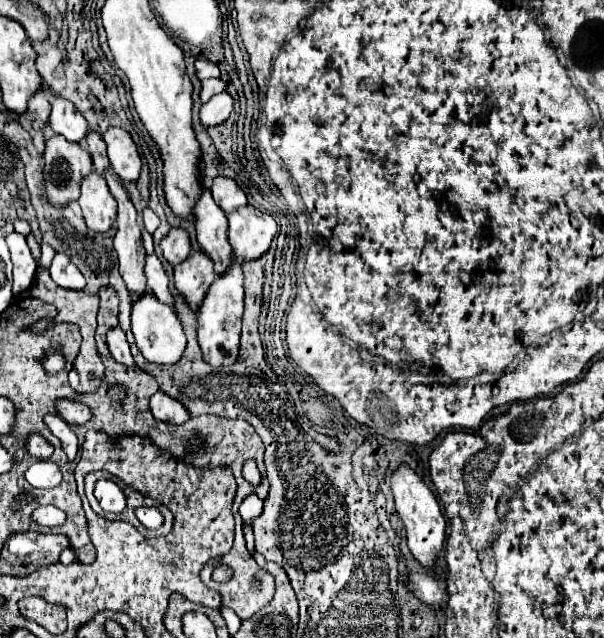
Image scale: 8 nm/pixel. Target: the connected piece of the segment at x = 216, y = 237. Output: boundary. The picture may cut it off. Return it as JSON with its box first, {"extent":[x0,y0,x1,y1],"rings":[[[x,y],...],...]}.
{"extent":[193,174,231,274],"rings":[[[201,174],[201,196],[193,210],[193,220],[197,228],[197,242],[215,262],[215,274],[221,274],[231,264],[231,244],[227,240],[227,216],[211,198],[211,190],[205,184],[205,174]]]}

